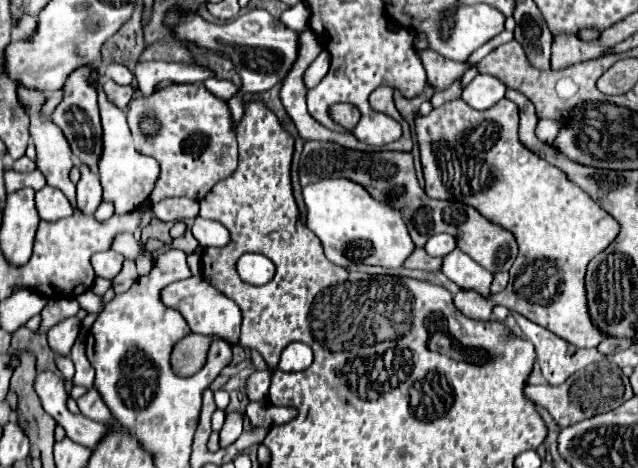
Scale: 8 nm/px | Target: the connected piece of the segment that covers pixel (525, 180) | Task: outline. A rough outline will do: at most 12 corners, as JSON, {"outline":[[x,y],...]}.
{"outline":[[454,99],[416,133],[426,195],[512,231],[504,305],[576,347],[608,335],[584,275],[620,225],[520,143],[517,106]]}

